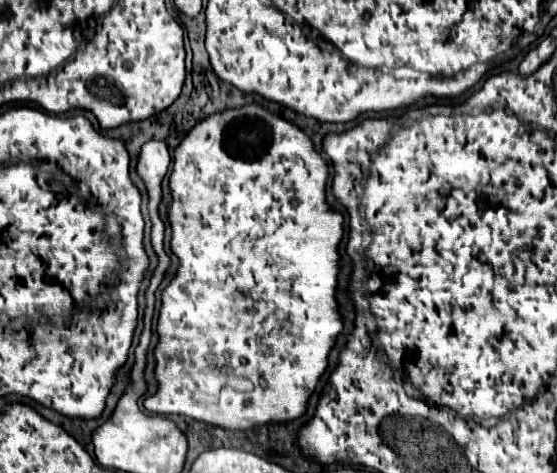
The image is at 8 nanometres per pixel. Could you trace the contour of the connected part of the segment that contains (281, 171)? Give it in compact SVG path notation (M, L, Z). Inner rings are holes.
M255 103L211 115L205 121L199 121L183 137L183 141L175 149L173 173L169 179L173 189L173 203L169 209L169 219L173 225L171 247L179 257L181 265L177 277L163 291L163 307L159 313L159 327L157 327L159 345L155 347L155 359L157 359L155 377L159 381L159 391L157 395L145 399L147 411L161 415L187 415L207 425L217 425L233 431L237 429L247 431L265 423L291 421L305 413L307 399L311 397L319 377L327 369L327 355L337 335L341 335L345 329L335 301L337 271L339 271L337 243L341 241L343 235L343 217L325 203L327 175L329 175L327 161L313 149L311 139L299 127L283 121L275 113Z

